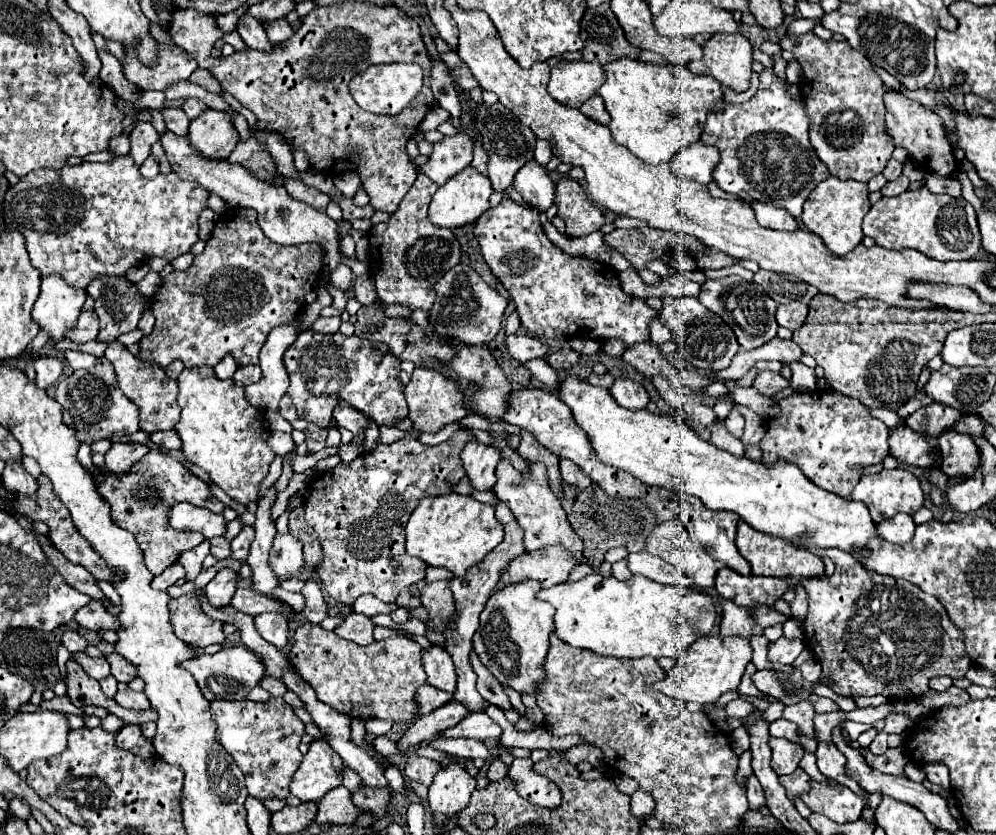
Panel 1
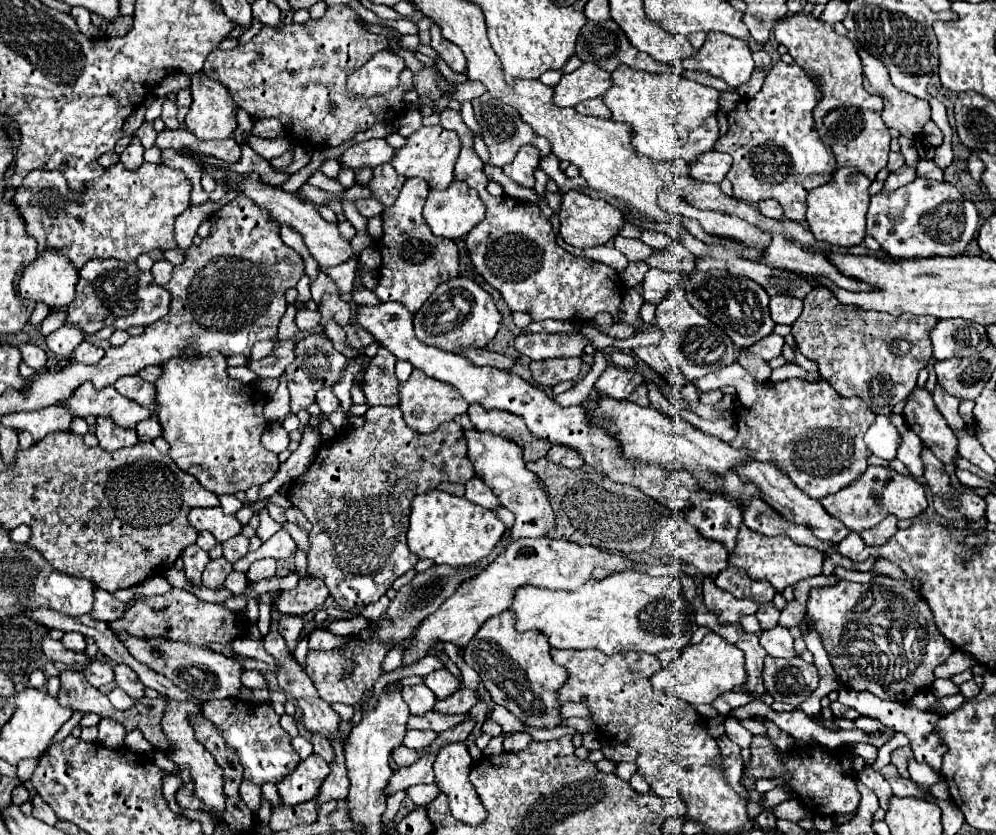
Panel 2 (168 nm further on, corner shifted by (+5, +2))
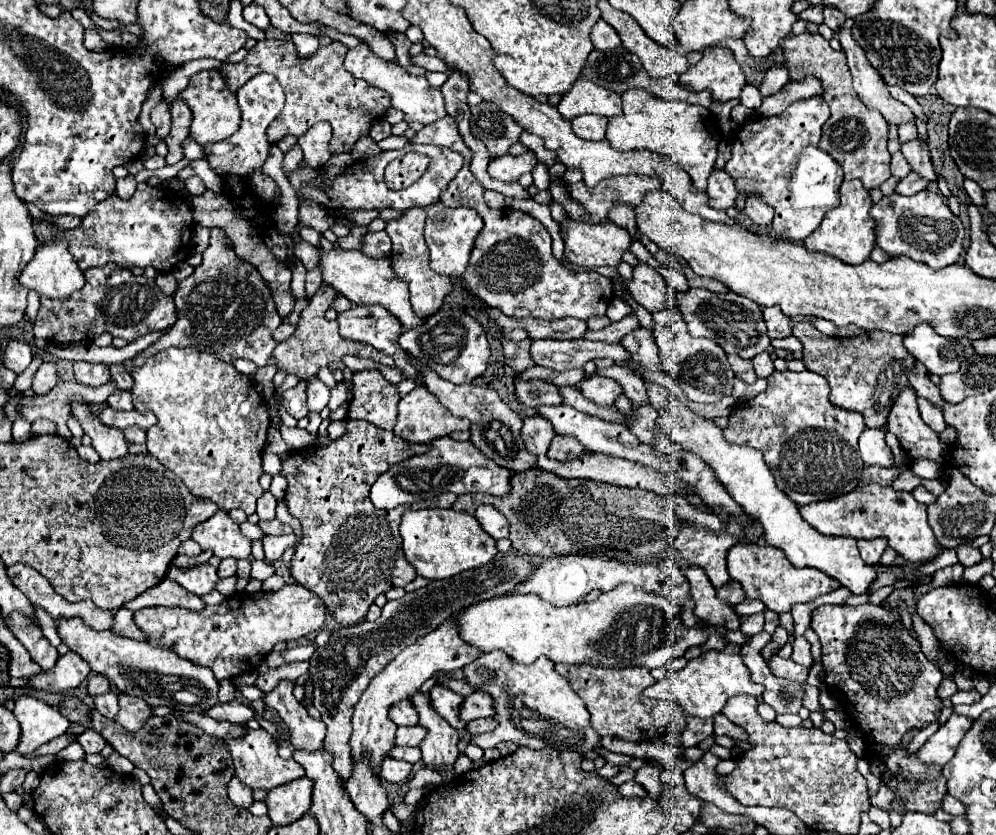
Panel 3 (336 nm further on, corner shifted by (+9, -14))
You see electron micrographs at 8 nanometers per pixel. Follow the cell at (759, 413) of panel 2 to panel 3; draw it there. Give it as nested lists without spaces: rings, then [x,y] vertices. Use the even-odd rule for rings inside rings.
[[[772,372],[764,392],[732,410],[724,434],[730,444],[760,450],[776,478],[776,486],[800,506],[852,492],[860,484],[864,468],[856,448],[866,428],[864,420],[860,412],[830,404],[828,392],[828,380],[816,372]]]

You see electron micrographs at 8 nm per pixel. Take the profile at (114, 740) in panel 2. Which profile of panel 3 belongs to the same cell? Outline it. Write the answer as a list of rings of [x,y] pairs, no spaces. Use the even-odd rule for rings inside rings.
[[[86,730],[84,734],[80,734],[78,736],[78,742],[80,742],[80,746],[84,748],[86,754],[102,752],[102,748],[106,746],[106,740],[98,732],[94,732],[94,730]]]

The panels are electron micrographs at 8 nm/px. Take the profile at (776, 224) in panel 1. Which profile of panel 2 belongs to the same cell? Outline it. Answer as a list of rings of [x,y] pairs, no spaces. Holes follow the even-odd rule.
[[[760,200],[758,210],[768,218],[776,218],[776,220],[782,218],[782,208],[780,208],[780,204],[776,200]]]

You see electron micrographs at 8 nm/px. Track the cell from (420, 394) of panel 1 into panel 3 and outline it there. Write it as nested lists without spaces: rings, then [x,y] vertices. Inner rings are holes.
[[[416,386],[412,392],[402,396],[398,404],[398,424],[394,434],[414,444],[430,444],[454,430],[468,428],[468,420],[452,416],[436,396],[432,396],[424,386]]]

